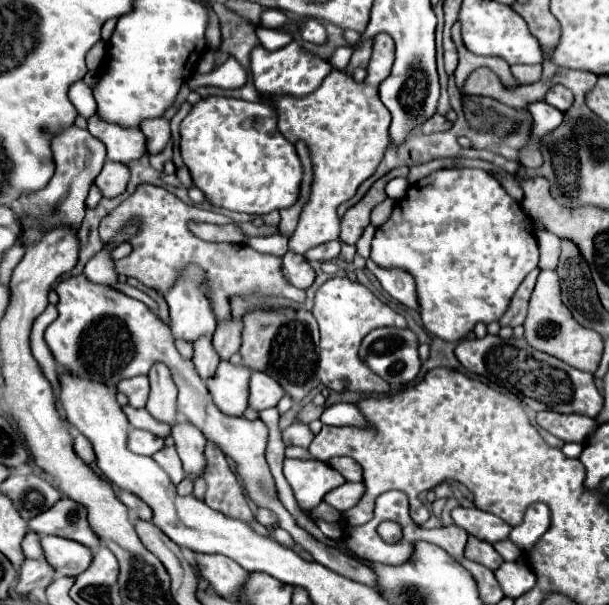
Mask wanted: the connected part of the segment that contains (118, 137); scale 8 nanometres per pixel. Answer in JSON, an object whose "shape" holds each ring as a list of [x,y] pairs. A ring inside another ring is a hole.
{"shape":[[[92,115],[88,119],[88,131],[106,145],[108,161],[128,165],[130,161],[136,161],[146,153],[146,139],[140,129],[126,129]]]}

